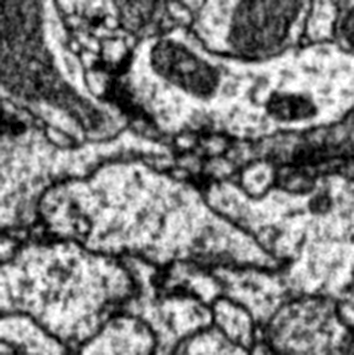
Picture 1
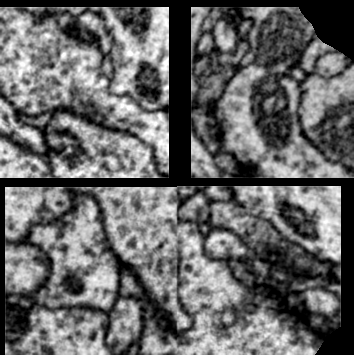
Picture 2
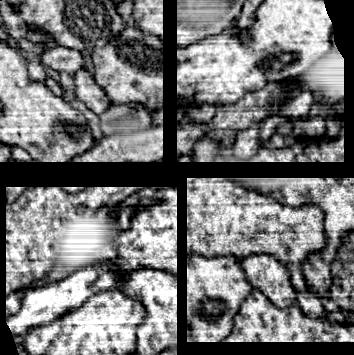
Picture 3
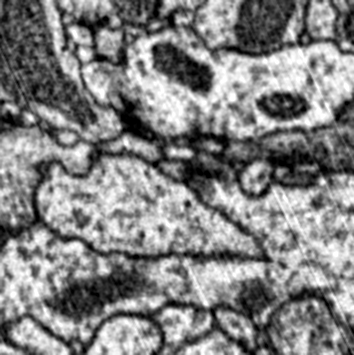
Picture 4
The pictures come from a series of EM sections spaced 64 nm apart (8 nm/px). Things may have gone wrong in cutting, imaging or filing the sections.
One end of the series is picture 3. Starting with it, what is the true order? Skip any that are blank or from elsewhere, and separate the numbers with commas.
3, 2, 1, 4

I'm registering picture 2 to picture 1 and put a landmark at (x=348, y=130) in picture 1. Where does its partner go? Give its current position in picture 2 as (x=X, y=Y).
(x=320, y=269)

